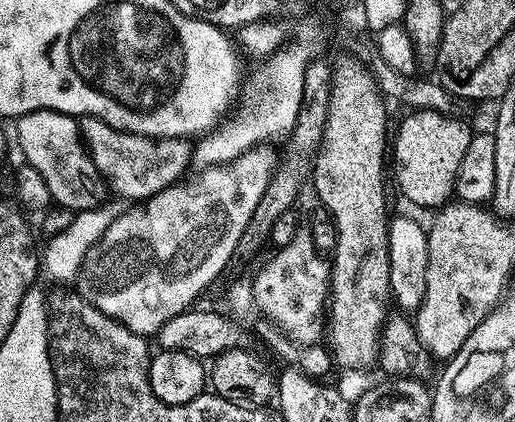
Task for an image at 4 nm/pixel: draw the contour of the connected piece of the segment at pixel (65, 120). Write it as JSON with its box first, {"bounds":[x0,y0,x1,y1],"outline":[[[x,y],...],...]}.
{"bounds":[24,111,108,213],"outline":[[[34,111],[25,116],[24,123],[26,123],[25,162],[32,169],[36,169],[40,177],[44,177],[51,200],[57,206],[66,207],[75,213],[97,209],[107,198],[108,188],[106,180],[96,169],[81,130],[76,129],[75,116],[65,115],[59,111],[41,115]]]}

